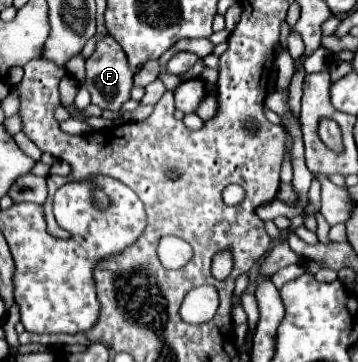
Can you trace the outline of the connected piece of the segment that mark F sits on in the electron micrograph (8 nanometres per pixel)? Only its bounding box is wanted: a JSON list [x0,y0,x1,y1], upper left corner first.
[84,35,132,111]

